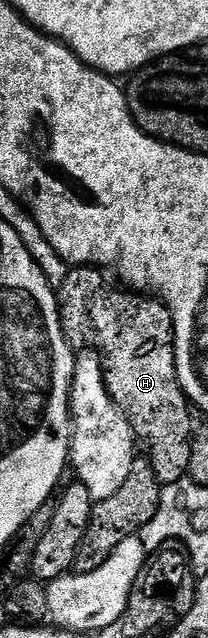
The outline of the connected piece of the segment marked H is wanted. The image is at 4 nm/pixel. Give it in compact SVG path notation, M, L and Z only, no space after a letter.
M74 267L69 270L71 273L63 279L61 301L60 301L60 320L62 322L63 330L71 338L74 337L78 341L87 341L89 348L97 352L102 361L102 372L106 374L106 389L110 393L110 397L113 399L115 405L117 405L119 411L126 416L130 429L134 432L137 444L146 448L146 453L150 456L148 461L149 468L154 470L154 476L158 478L159 482L181 482L183 478L187 476L187 469L189 467L190 450L192 446L192 426L190 427L190 413L192 409L189 404L182 402L182 395L184 396L184 389L180 381L180 365L174 358L174 329L173 321L171 318L170 310L166 308L161 300L155 299L150 295L135 295L130 291L123 291L121 288L109 289L106 286L103 270L97 267Z

